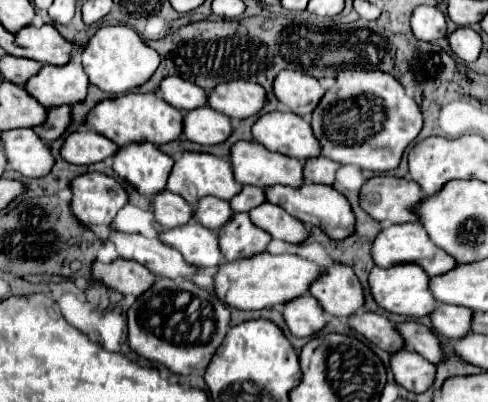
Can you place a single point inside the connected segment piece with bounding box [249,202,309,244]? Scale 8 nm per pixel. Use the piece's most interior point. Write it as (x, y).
(271, 218)

